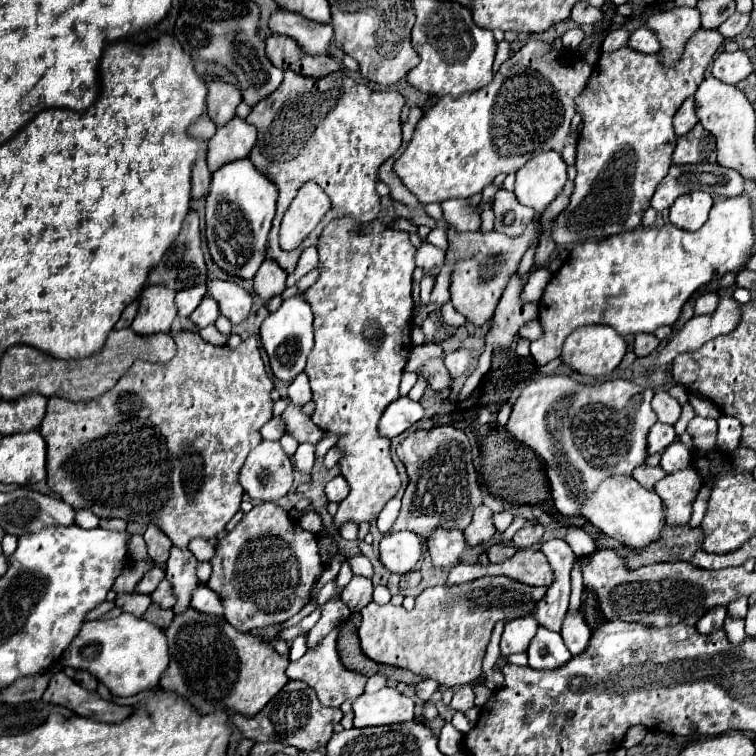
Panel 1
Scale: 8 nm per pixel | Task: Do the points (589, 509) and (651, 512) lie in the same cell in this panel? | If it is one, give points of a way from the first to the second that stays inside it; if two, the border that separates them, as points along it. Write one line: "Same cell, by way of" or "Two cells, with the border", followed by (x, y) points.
Same cell, by way of (621, 514)

